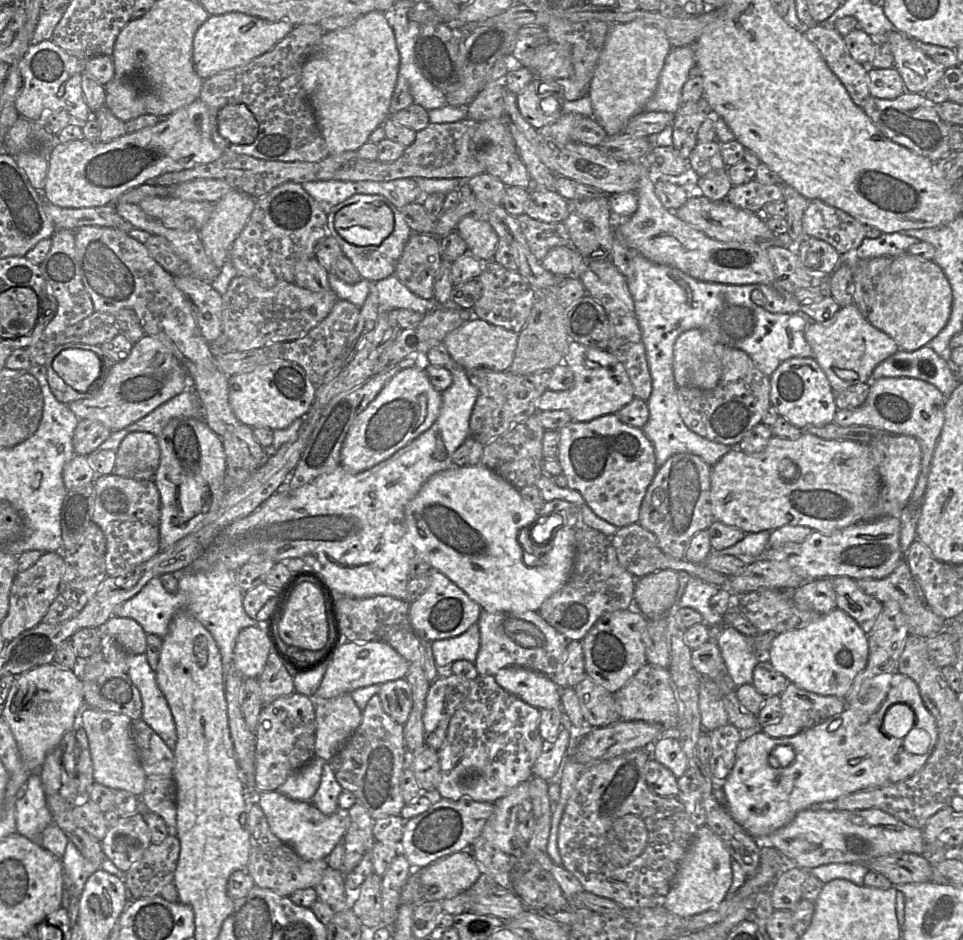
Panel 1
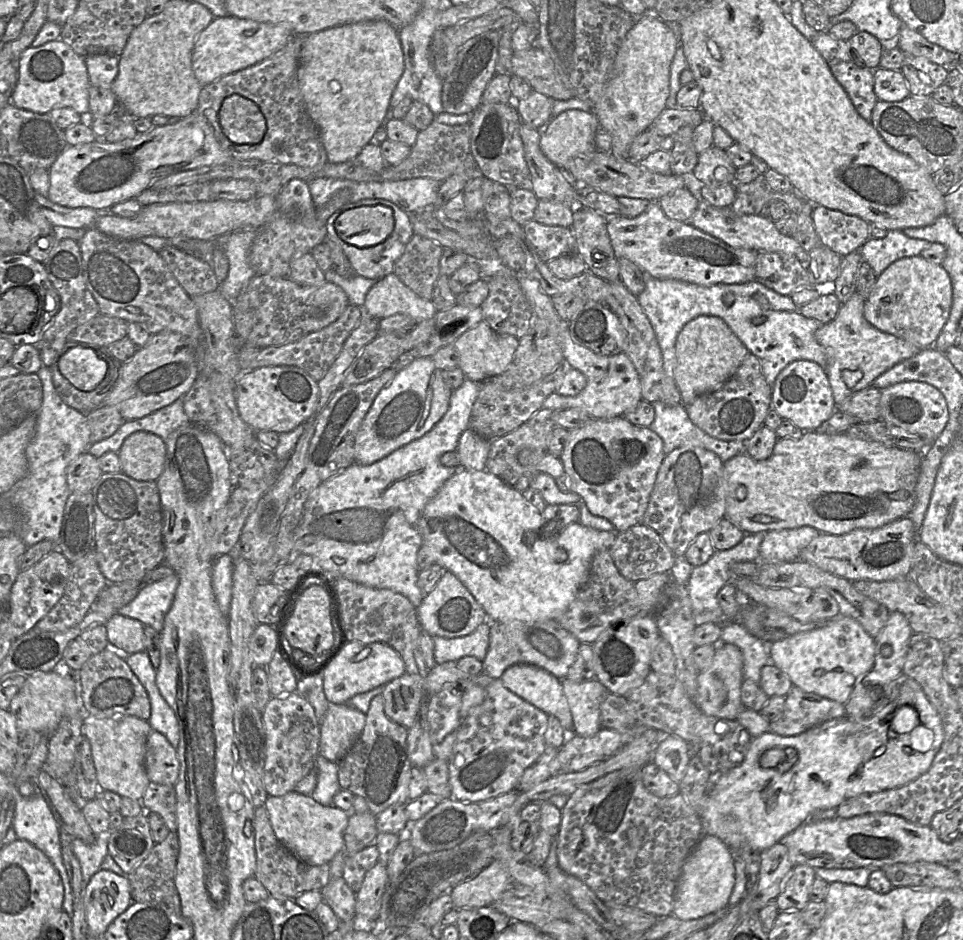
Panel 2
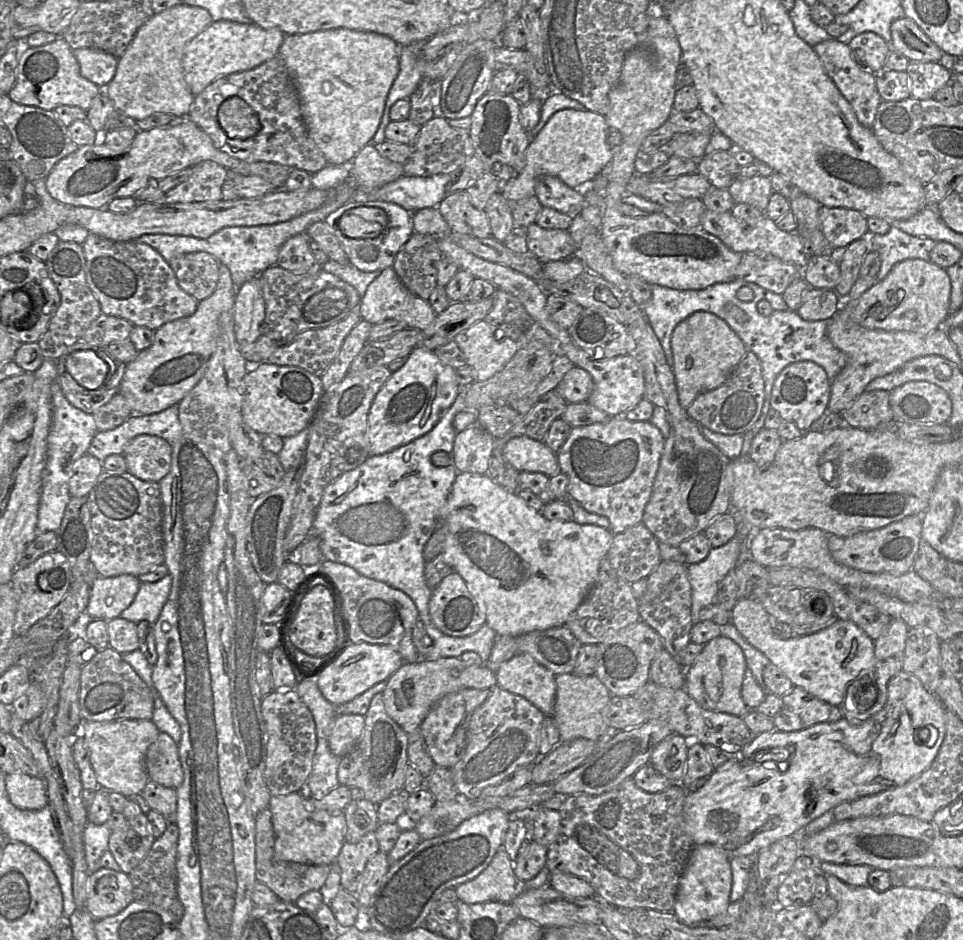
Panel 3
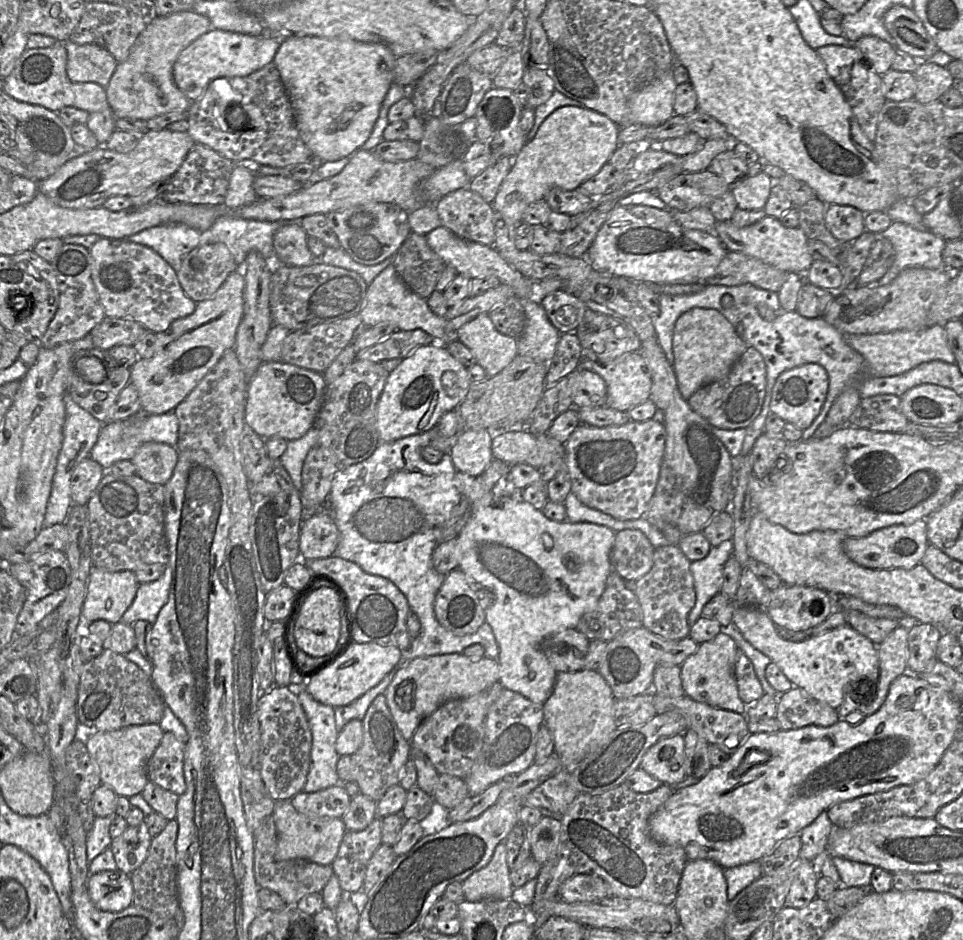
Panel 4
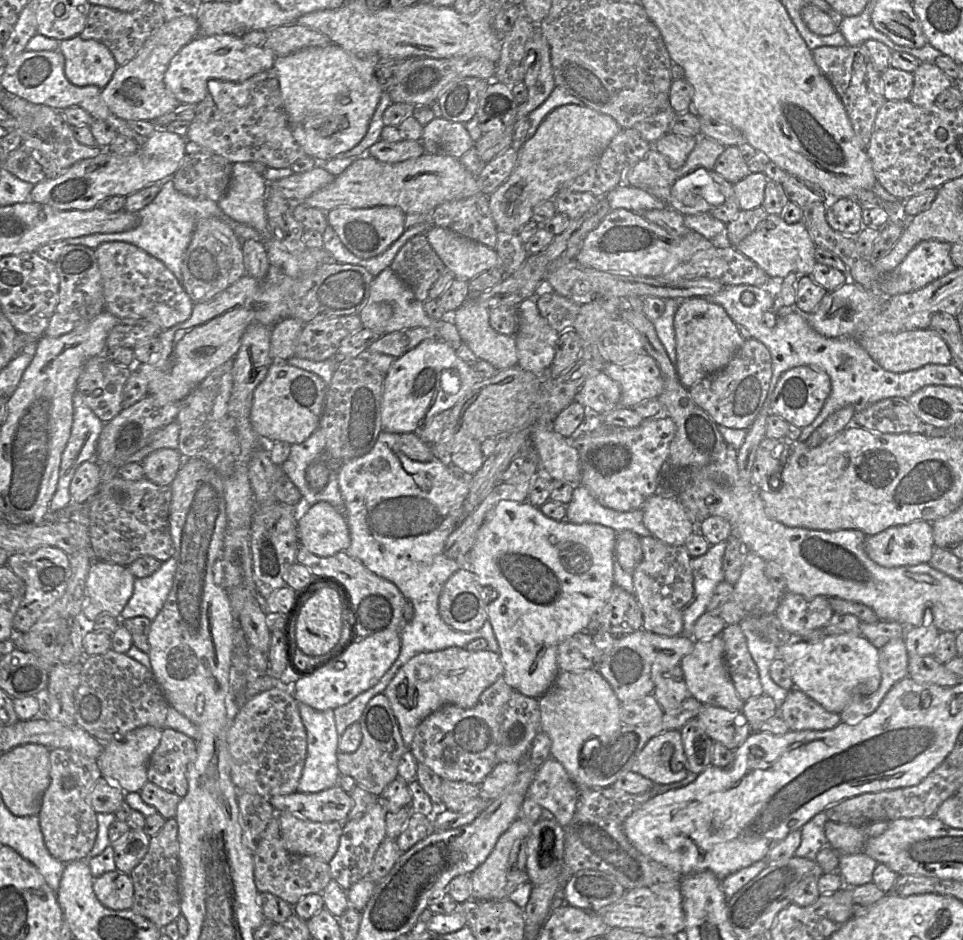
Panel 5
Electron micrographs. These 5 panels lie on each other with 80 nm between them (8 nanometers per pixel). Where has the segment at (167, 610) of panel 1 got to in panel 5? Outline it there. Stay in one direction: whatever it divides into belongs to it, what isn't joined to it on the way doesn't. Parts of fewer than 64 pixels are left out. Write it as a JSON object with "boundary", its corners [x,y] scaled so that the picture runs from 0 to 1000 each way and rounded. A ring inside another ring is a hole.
{"boundary":[[[179,591],[158,612],[141,615],[138,632],[125,652],[126,660],[150,655],[159,661],[174,636],[182,609],[183,596]]]}

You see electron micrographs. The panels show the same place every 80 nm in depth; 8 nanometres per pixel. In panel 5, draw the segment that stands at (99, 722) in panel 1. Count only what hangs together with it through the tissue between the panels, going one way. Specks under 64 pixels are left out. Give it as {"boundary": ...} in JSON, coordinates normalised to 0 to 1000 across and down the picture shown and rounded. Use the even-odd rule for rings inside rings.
{"boundary":[[[153,771],[135,778],[125,786],[109,789],[100,809],[106,827],[121,835],[129,844],[145,843],[154,831],[154,811],[167,784],[168,776]]]}

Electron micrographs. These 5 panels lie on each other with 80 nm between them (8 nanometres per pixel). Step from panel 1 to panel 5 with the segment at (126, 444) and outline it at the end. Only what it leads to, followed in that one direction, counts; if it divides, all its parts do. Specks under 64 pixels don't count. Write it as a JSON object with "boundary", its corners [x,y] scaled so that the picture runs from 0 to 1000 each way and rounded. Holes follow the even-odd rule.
{"boundary":[[[167,477],[152,485],[146,495],[152,510],[167,517],[177,517],[190,489],[184,478]]]}

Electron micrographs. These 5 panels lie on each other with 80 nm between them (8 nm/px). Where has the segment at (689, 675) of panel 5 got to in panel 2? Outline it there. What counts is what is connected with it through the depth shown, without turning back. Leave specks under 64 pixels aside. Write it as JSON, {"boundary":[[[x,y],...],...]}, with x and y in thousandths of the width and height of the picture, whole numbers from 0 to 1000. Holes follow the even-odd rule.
{"boundary":[[[757,684],[746,685],[738,706],[726,714],[724,737],[720,744],[724,752],[733,761],[764,766],[774,753],[769,746],[772,720],[772,697],[768,690]]]}

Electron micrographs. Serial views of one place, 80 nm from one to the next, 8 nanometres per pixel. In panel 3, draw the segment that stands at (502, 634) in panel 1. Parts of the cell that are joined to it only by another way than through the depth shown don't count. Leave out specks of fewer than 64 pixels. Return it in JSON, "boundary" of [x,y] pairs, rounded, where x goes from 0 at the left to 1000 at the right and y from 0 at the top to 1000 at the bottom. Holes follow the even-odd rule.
{"boundary":[[[588,666],[553,671],[539,677],[516,676],[510,696],[504,707],[514,716],[522,704],[536,697],[548,696],[576,718],[594,716],[604,685]]]}

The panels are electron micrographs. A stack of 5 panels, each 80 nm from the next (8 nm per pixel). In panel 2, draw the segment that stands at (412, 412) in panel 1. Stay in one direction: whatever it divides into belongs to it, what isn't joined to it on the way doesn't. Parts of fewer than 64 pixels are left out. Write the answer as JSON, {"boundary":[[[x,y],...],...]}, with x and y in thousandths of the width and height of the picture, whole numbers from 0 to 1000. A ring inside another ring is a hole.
{"boundary":[[[448,380],[431,381],[423,390],[393,418],[378,444],[369,468],[369,490],[376,495],[386,494],[413,477],[439,465],[459,446],[465,437],[470,415],[462,407],[459,394],[455,393]]]}

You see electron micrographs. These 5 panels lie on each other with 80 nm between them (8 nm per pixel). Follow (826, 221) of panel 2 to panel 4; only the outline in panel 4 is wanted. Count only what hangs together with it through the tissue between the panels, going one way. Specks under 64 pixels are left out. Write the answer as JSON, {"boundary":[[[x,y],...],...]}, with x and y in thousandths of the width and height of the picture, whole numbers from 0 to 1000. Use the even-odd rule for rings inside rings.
{"boundary":[[[860,217],[856,235],[863,249],[876,260],[885,259],[899,245],[897,227],[883,218]]]}

